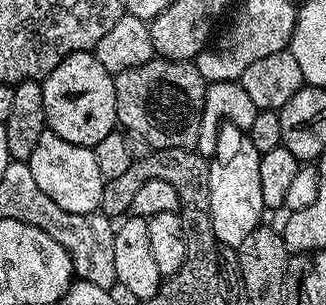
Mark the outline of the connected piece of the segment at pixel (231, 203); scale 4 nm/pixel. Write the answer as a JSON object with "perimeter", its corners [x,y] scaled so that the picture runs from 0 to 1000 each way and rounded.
{"perimeter":[[[730,423],[675,426],[666,489],[641,521],[641,698],[660,780],[687,813],[730,816],[764,764],[810,728],[794,515],[791,489],[755,436]]]}

